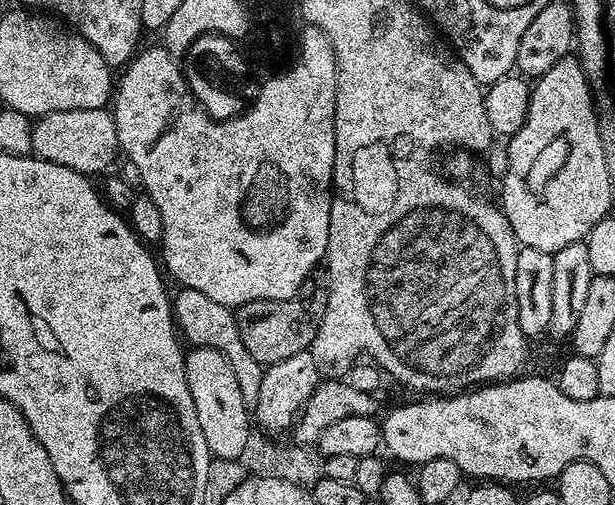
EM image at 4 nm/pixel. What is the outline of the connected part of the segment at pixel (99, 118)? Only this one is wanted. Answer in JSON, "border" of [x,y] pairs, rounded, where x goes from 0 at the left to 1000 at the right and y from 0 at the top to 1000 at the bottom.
{"border":[[[176,214],[89,220],[54,240],[52,301],[72,319],[115,331],[140,347],[169,345],[177,325],[193,311],[197,285],[187,259],[182,222]]]}

